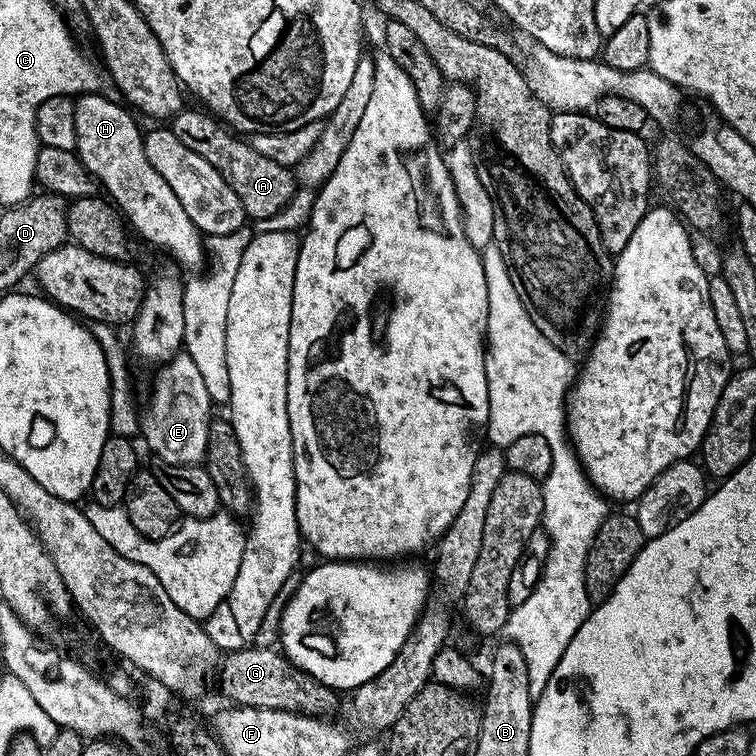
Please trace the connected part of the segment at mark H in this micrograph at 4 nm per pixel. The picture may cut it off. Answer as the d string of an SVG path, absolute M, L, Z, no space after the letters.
M104 94L75 97L76 155L110 197L111 203L122 213L135 235L137 232L142 239L165 248L181 269L203 269L206 261L205 237L194 226L186 210L182 210L182 202L178 202L166 178L162 178L162 174L150 166L144 149L144 136L136 125L137 117L123 103L120 104L107 100Z

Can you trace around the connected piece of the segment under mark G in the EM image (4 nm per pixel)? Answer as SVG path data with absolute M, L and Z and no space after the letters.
M247 646L229 652L220 668L220 688L231 703L245 708L273 708L287 712L301 712L307 716L331 717L336 708L337 689L318 682L301 668L288 661L283 651L273 648Z

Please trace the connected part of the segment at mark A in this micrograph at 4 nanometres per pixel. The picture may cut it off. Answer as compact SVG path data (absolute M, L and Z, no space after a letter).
M185 107L183 112L171 117L170 127L174 138L178 138L186 150L194 150L198 158L206 158L206 162L210 162L210 166L214 166L214 170L226 178L230 190L238 194L238 202L242 202L244 215L249 221L268 219L282 211L298 189L293 169L270 162L270 158L262 158L262 154L258 154L250 142L233 135L215 115L196 108Z

